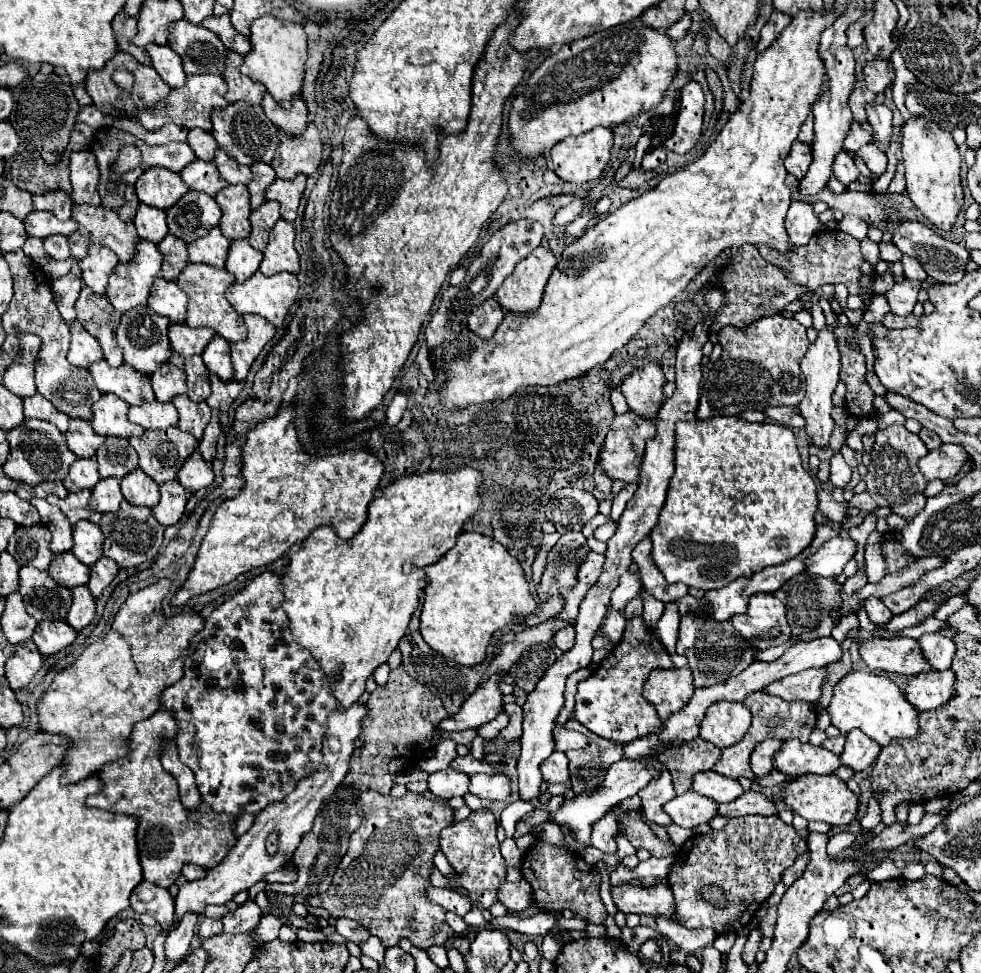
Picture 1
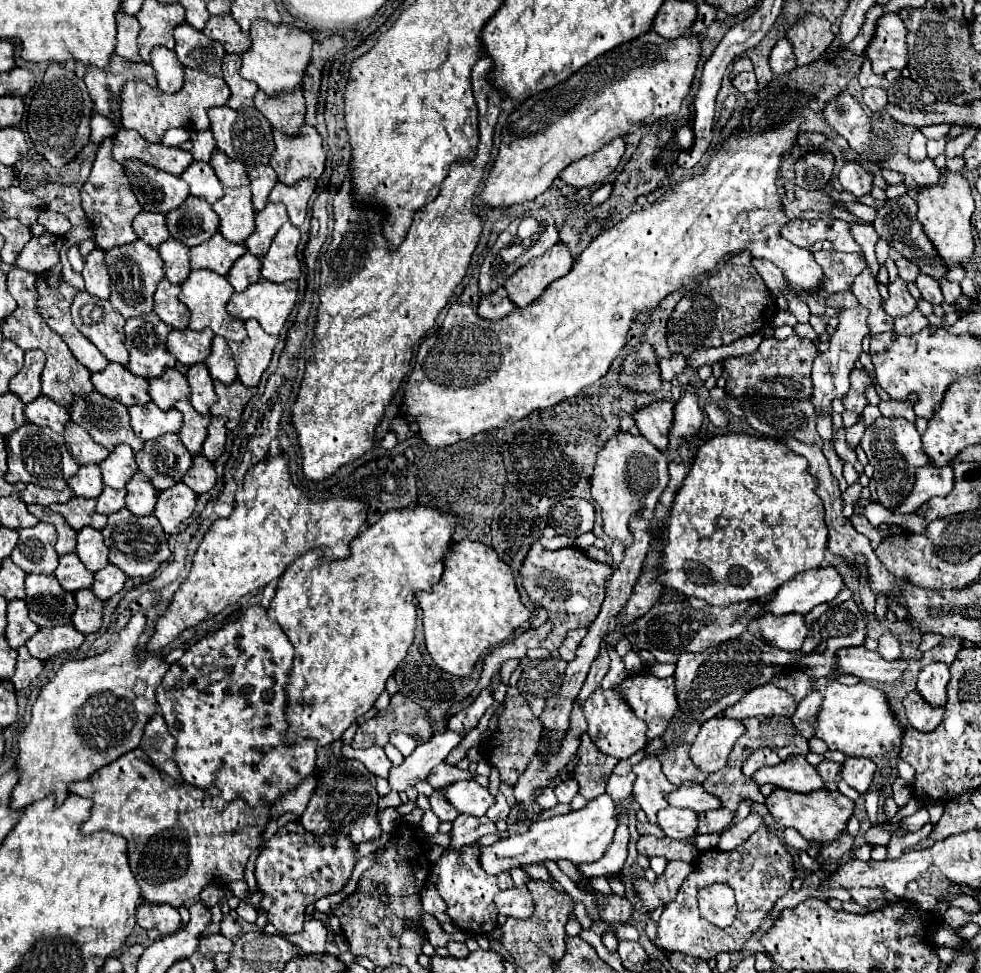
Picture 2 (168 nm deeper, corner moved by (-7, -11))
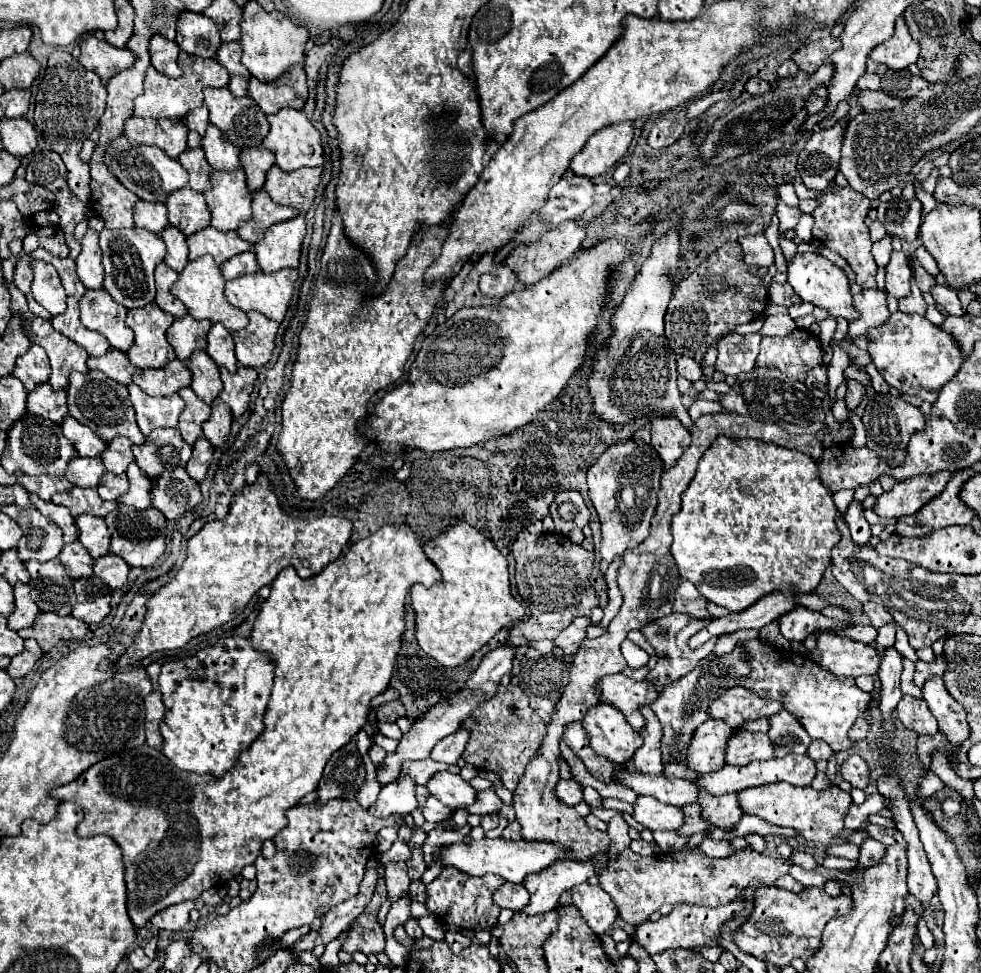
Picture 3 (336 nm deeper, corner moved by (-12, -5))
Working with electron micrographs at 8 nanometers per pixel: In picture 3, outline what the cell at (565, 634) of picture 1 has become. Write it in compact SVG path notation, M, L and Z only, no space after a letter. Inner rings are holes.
M578 617L574 619L558 637L556 637L556 645L564 651L564 655L574 655L580 647L580 641L586 637L586 627L590 625L588 617Z

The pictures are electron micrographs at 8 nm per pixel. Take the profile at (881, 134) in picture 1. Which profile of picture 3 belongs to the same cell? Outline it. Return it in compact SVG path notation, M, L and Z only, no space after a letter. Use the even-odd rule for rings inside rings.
M864 73L858 81L858 89L872 89L872 91L878 91L880 89L880 77L878 75L870 75L870 73Z

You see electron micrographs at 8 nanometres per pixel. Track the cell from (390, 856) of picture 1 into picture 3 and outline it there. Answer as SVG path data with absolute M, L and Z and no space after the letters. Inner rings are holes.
M380 867L378 873L380 873L380 881L376 885L376 891L374 891L370 903L366 905L364 913L358 915L354 919L354 923L350 925L350 935L342 945L342 949L346 949L348 953L362 951L366 955L378 955L384 951L386 935L384 935L382 925L378 923L378 911L380 911L380 905L384 903L384 897L382 897L384 867Z

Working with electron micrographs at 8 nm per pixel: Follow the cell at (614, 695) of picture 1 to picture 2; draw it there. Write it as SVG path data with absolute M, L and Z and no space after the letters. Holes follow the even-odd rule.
M601 687L595 689L591 693L591 697L585 699L583 713L585 713L587 723L589 723L587 733L589 733L591 741L595 743L595 747L603 755L611 755L615 759L629 759L637 751L645 749L645 745L647 745L647 739L645 739L647 725L641 719L635 717L631 707L627 703L623 703L623 699L613 689L601 689Z

